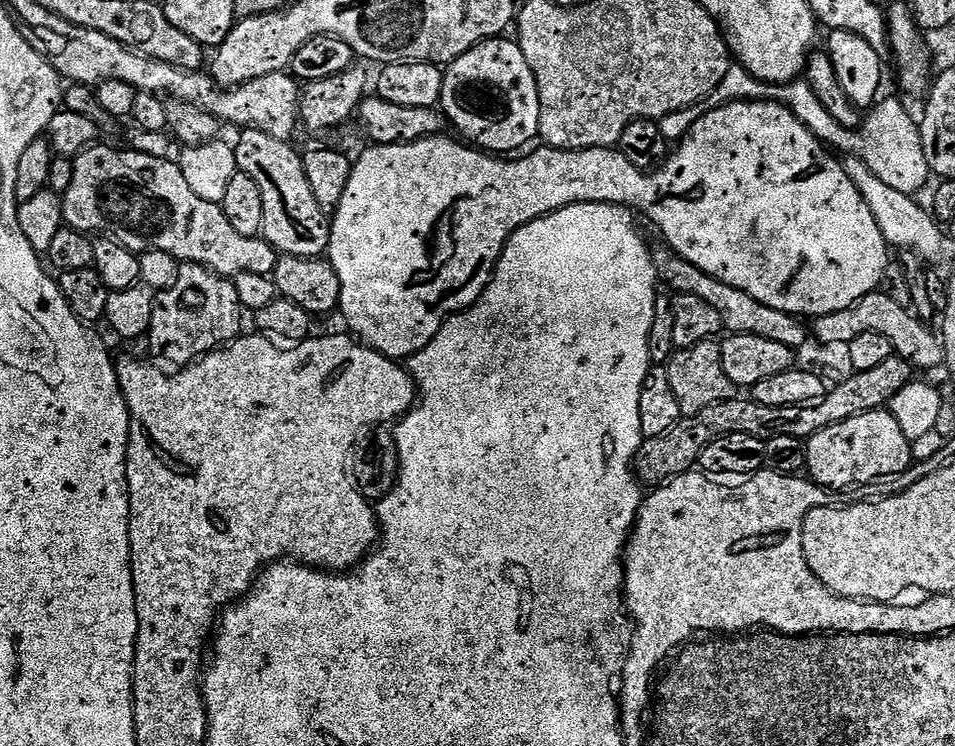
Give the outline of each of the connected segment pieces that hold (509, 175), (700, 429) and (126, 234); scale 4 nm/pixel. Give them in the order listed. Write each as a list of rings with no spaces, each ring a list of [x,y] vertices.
[[[735,100],[709,108],[705,116],[694,122],[684,139],[675,145],[668,159],[651,170],[634,166],[634,162],[625,160],[624,155],[616,148],[562,150],[540,146],[537,152],[529,151],[515,158],[501,158],[456,140],[451,140],[448,134],[441,134],[428,136],[425,140],[415,140],[413,144],[378,144],[368,146],[360,157],[355,157],[350,182],[346,182],[346,194],[342,194],[342,202],[338,202],[336,211],[330,216],[332,233],[326,259],[332,263],[338,274],[339,315],[344,315],[345,322],[353,328],[349,329],[357,337],[401,336],[404,340],[420,342],[434,338],[449,316],[463,312],[481,296],[484,288],[492,281],[492,272],[496,269],[505,244],[519,228],[534,222],[540,216],[548,216],[551,212],[557,212],[571,204],[619,204],[622,208],[635,210],[641,217],[648,216],[649,222],[664,235],[663,243],[686,262],[698,266],[698,270],[710,274],[710,278],[718,278],[718,282],[726,282],[726,286],[734,286],[734,290],[742,290],[750,294],[750,298],[758,298],[758,302],[774,306],[774,310],[782,310],[801,318],[834,314],[834,310],[846,310],[846,306],[854,306],[858,298],[881,287],[885,278],[884,271],[890,263],[890,245],[884,241],[882,230],[878,230],[878,222],[874,222],[870,206],[866,206],[862,194],[858,194],[858,186],[850,182],[850,174],[846,174],[843,163],[839,159],[835,160],[837,157],[786,105],[777,104],[774,100]]]
[[[894,354],[886,358],[886,362],[881,362],[870,370],[852,372],[849,377],[849,380],[842,381],[837,388],[829,387],[822,398],[794,402],[794,406],[762,406],[751,398],[737,398],[714,402],[714,406],[706,406],[706,410],[698,414],[681,418],[666,434],[658,434],[641,442],[634,465],[641,485],[667,484],[669,480],[677,480],[685,472],[693,471],[707,444],[726,434],[750,434],[763,441],[789,436],[807,442],[826,426],[834,426],[851,416],[874,412],[888,406],[891,399],[914,380],[914,369],[910,362]]]
[[[100,147],[85,148],[72,160],[74,178],[70,181],[70,190],[62,193],[67,227],[117,240],[137,254],[149,250],[165,252],[183,263],[201,264],[220,276],[233,278],[240,274],[258,274],[271,277],[278,259],[276,247],[260,236],[238,234],[218,204],[206,202],[194,194],[175,159],[163,160],[148,152],[119,152],[116,148]]]

